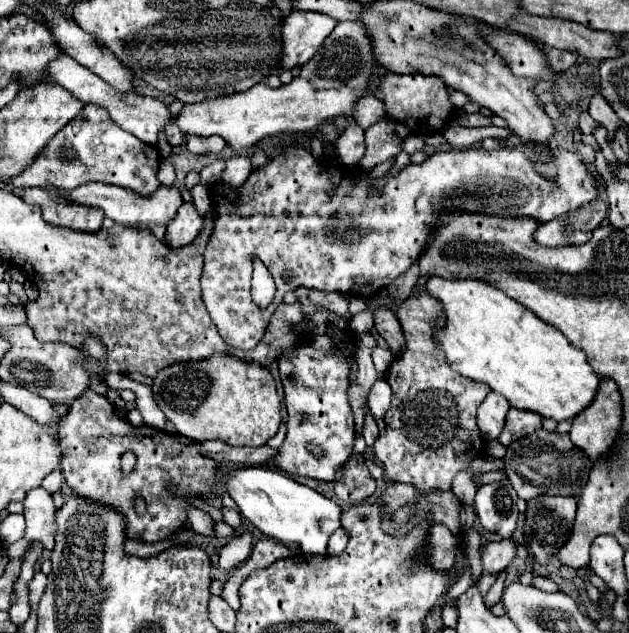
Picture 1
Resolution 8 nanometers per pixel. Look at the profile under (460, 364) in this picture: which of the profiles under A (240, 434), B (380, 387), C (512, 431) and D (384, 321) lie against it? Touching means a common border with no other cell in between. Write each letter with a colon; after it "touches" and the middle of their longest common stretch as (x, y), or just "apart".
A: apart
B: apart
C: touches (528, 410)
D: apart

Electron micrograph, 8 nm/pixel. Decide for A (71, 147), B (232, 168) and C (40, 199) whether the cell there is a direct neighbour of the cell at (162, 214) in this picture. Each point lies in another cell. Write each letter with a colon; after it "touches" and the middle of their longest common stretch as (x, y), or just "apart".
A: touches (113, 185)
B: apart
C: touches (80, 205)

